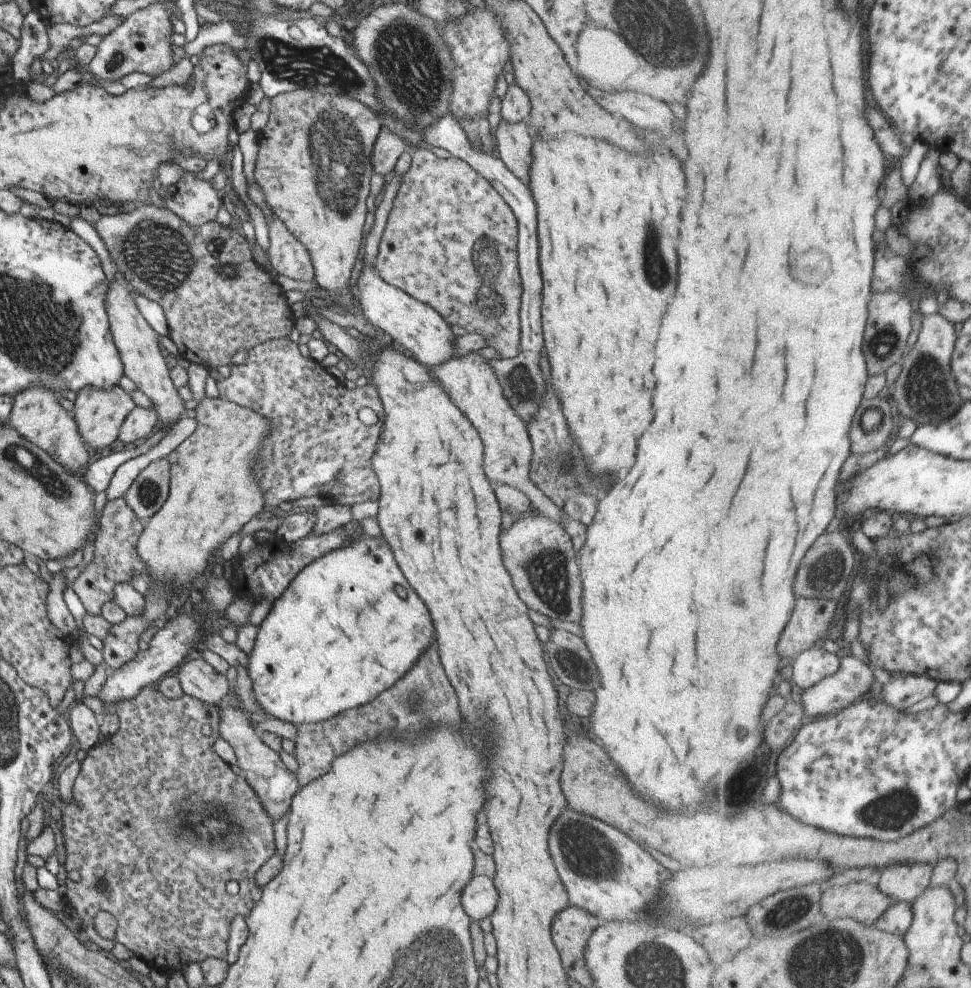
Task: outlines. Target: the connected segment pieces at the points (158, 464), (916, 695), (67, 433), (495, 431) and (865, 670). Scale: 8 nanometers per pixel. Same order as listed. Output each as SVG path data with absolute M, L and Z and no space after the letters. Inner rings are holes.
M166 457L151 461L139 471L123 494L126 505L145 522L163 506L168 495L170 464Z
M896 675L883 687L878 699L900 712L934 695L940 681L927 675Z
M40 384L31 385L28 389L22 390L13 396L12 409L8 418L9 426L25 440L46 452L64 469L78 474L77 470L86 465L87 450L83 448L84 442L73 415L59 404L58 398L58 392L46 389Z
M471 351L429 368L430 373L447 392L447 396L453 400L453 404L479 432L483 442L483 472L491 480L491 485L507 484L523 492L525 482L530 479L527 470L532 457L532 442L521 417L514 413L503 396L501 385L488 360L477 354L477 351ZM510 464L511 478L509 478Z
M847 652L842 655L840 669L834 675L804 690L800 697L800 703L803 706L803 710L805 710L805 715L808 720L833 715L855 704L857 701L871 696L871 690L875 686L875 682L875 676L873 676L871 666L865 660Z

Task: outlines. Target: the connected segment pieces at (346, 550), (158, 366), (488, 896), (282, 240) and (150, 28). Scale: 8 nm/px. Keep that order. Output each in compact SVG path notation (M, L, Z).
M363 534L353 540L349 539L348 545L340 546L340 549L330 550L322 557L305 565L292 578L281 596L273 600L269 611L257 626L252 651L247 656L248 664L246 665L252 684L254 701L257 701L264 710L265 716L275 717L279 721L293 723L296 726L315 725L327 721L328 718L335 717L336 714L371 702L382 690L389 688L398 678L401 678L416 663L417 658L423 654L423 650L427 646L431 646L433 626L429 622L429 614L425 610L425 604L417 598L413 588L401 576L395 560L391 556L391 550L385 542L382 535L381 537L372 537Z
M117 274L117 279L110 282L104 296L104 309L112 339L123 367L123 375L127 376L131 382L134 382L136 390L145 394L155 406L153 410L163 423L160 428L156 427L155 430L160 430L166 424L169 424L171 428L175 424L172 422L183 417L189 405L179 398L177 389L169 380L169 370L165 367L165 360L159 351L157 339L159 335L151 329L151 326L137 311L133 297L131 286Z
M483 875L472 876L460 894L463 910L476 922L491 916L497 901L498 894L493 881Z
M269 205L262 212L268 226L266 256L276 274L291 280L311 281L314 270L308 250L295 238L274 215Z
M149 4L123 19L113 31L101 39L95 47L93 58L86 69L97 81L114 81L131 72L143 72L156 77L177 61L171 52L169 34L172 32L167 14L171 4Z

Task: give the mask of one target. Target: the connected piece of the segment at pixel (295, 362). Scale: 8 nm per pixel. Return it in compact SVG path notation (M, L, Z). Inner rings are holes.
M288 337L271 339L247 349L244 361L235 366L231 365L229 376L220 379L216 381L216 386L221 400L252 410L271 421L274 426L258 446L260 453L256 456L256 460L259 461L256 483L262 492L264 502L257 518L278 515L280 513L277 506L281 502L291 502L307 496L320 496L333 503L347 506L378 499L379 485L371 468L370 458L384 418L380 398L371 384L345 389L343 384L319 366L317 361L300 355L296 344ZM360 408L371 408L375 412L375 424L363 425L357 419L357 411Z

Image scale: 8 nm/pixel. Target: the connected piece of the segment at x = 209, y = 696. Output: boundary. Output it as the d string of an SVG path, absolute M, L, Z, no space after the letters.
M199 655L182 662L175 676L184 694L201 702L217 706L229 698L230 683L225 675L215 671Z

